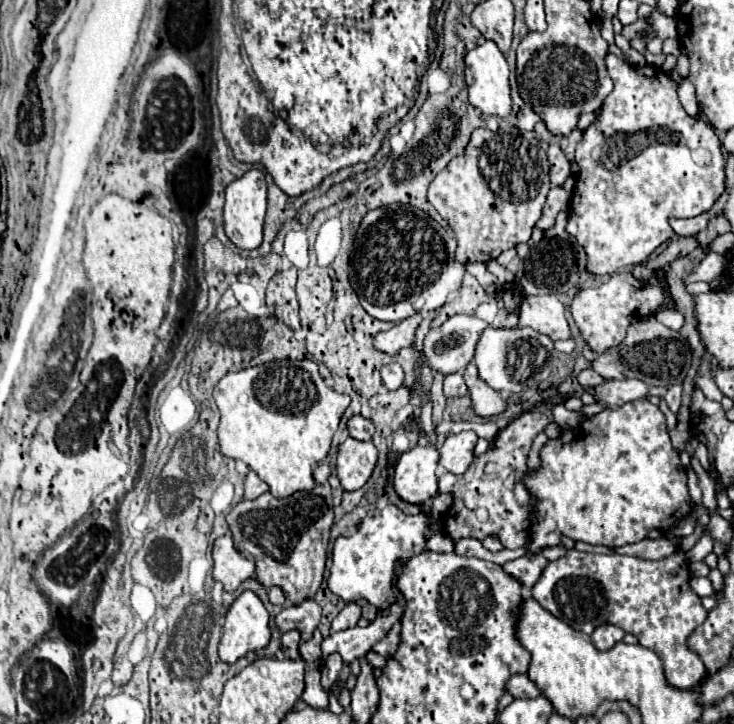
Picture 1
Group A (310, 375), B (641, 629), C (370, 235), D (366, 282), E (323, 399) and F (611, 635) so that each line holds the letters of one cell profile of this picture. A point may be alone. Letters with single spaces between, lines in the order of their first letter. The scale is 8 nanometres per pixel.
A E
B
C D
F

